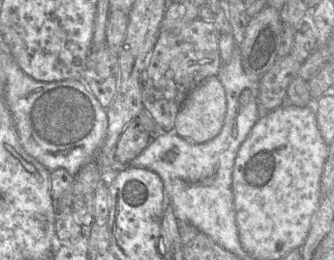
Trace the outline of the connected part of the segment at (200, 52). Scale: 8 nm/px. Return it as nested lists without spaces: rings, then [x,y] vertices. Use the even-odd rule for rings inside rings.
[[[200,18],[179,33],[161,30],[149,57],[143,81],[143,105],[160,131],[174,131],[175,119],[189,92],[209,76],[217,76],[222,61],[213,22]]]

